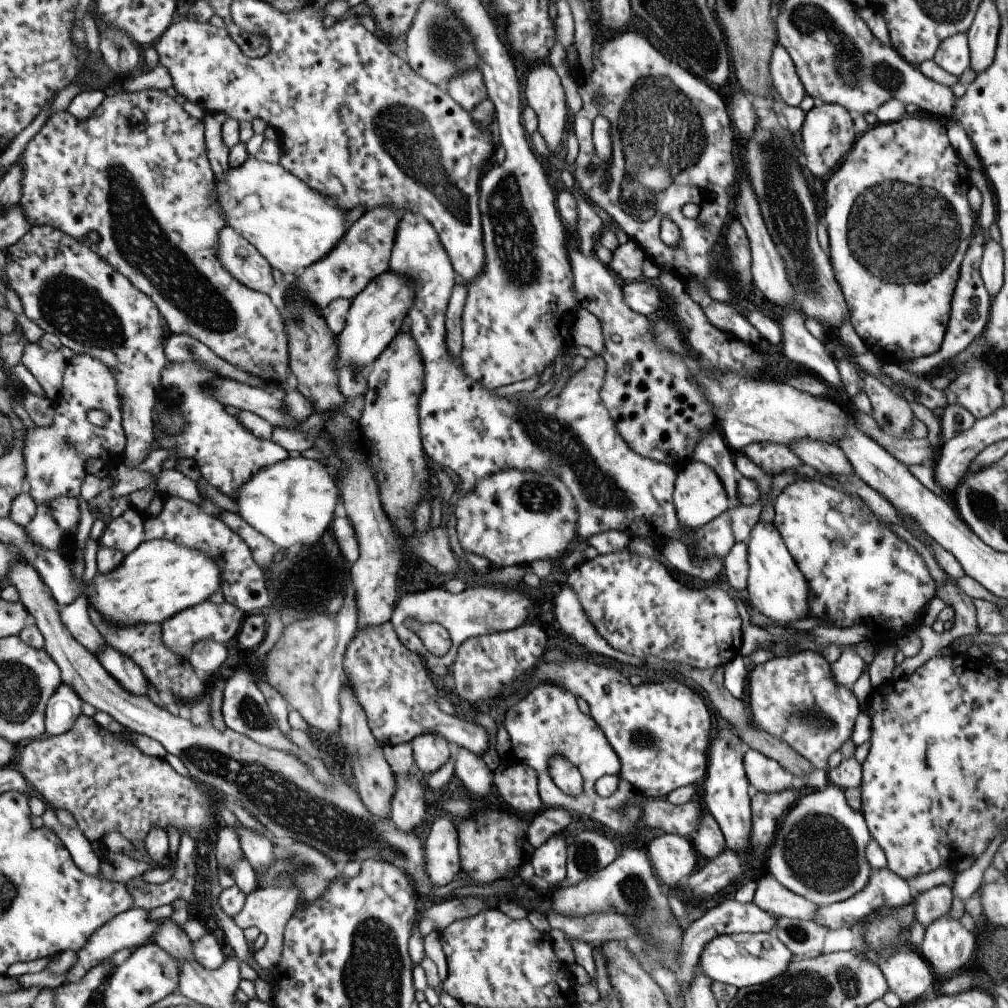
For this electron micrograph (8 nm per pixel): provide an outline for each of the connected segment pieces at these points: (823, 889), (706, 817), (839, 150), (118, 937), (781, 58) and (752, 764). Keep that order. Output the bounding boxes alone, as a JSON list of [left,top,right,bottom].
[[764,782,871,907],[689,813,725,860],[800,103,855,178],[63,909,162,984],[768,44,805,106],[742,748,796,793]]

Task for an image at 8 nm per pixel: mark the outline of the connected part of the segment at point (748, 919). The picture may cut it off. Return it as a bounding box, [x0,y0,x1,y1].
[671,899,775,994]

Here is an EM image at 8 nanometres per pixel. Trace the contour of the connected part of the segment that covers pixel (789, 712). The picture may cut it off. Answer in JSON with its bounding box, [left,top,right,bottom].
[745,650,860,770]

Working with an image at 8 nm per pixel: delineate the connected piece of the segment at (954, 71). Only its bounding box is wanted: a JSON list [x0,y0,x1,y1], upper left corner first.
[932,33,969,77]

